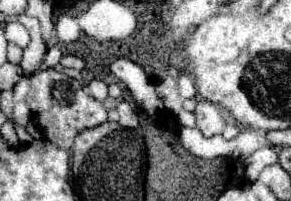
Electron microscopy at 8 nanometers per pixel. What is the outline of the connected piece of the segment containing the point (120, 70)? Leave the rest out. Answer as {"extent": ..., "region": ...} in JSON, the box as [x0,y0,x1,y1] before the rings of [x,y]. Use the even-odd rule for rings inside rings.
{"extent":[111,58,163,114],"region":[[[119,58],[111,64],[111,72],[125,82],[125,86],[129,88],[129,92],[133,94],[137,106],[147,112],[147,114],[155,114],[157,110],[163,108],[163,102],[159,100],[155,86],[149,82],[145,70],[131,62],[129,58]]]}

